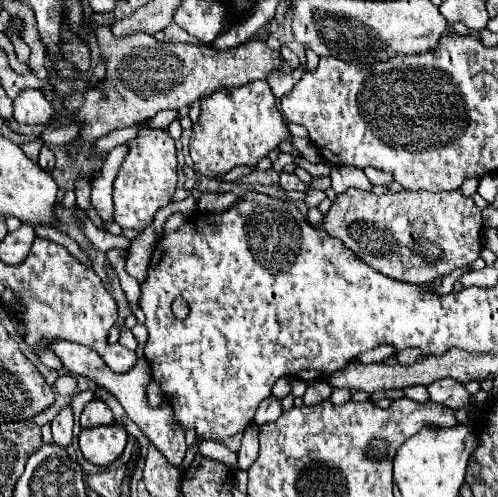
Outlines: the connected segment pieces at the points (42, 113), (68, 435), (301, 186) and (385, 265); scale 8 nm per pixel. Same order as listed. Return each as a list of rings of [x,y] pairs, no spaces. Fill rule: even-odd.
[[[24,88],[14,98],[14,120],[20,124],[46,124],[56,116],[56,108],[40,90]]]
[[[64,406],[58,410],[56,418],[52,420],[52,436],[58,446],[68,446],[72,442],[72,428],[74,428],[74,410],[72,406]]]
[[[280,172],[280,186],[290,192],[290,190],[306,190],[306,184],[296,176],[296,174],[288,174],[288,172]]]
[[[350,188],[340,194],[324,220],[324,230],[336,236],[376,272],[400,282],[428,284],[472,264],[482,248],[482,212],[462,192],[398,192],[374,196]]]

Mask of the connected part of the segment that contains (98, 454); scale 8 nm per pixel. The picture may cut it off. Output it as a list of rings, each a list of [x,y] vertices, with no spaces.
[[[122,424],[86,428],[78,436],[84,458],[96,466],[110,466],[124,452],[128,432]]]

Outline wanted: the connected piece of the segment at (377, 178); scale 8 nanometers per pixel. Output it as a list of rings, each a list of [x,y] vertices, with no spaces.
[[[366,168],[366,176],[368,176],[368,180],[372,182],[372,184],[388,184],[388,182],[392,182],[392,176],[390,174],[386,174],[386,172],[382,172],[382,170],[376,170],[376,168]]]

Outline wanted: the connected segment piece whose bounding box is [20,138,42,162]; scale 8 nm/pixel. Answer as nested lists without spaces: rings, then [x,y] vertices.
[[[32,140],[32,142],[24,142],[24,144],[20,144],[20,148],[22,148],[22,152],[30,158],[30,160],[38,160],[38,152],[40,152],[40,148],[42,148],[42,140]]]

